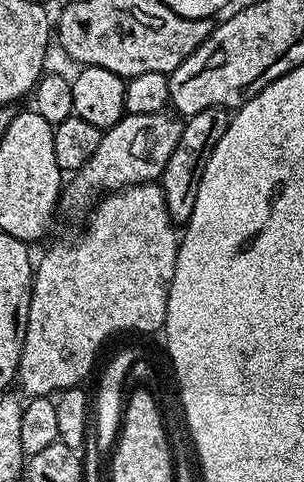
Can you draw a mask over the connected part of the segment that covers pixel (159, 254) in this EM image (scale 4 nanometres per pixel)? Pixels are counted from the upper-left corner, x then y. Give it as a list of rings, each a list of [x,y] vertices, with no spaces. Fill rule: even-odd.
[[[139,182],[136,186],[104,193],[86,222],[87,227],[76,242],[63,242],[53,247],[34,267],[29,320],[17,371],[17,386],[24,395],[51,396],[80,385],[84,381],[82,378],[94,368],[99,349],[115,333],[136,330],[139,334],[151,334],[154,330],[163,330],[179,238],[176,223],[171,221],[167,211],[162,185]]]

